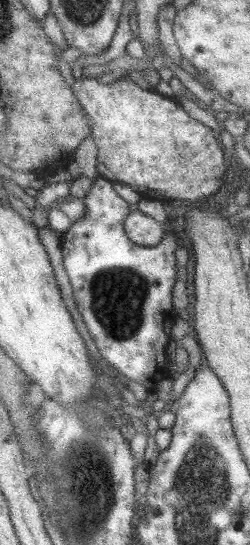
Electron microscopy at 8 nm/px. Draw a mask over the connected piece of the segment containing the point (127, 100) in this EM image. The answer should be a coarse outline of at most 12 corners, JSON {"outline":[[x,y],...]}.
{"outline":[[127,77],[70,88],[99,176],[145,200],[210,200],[216,134]]}

